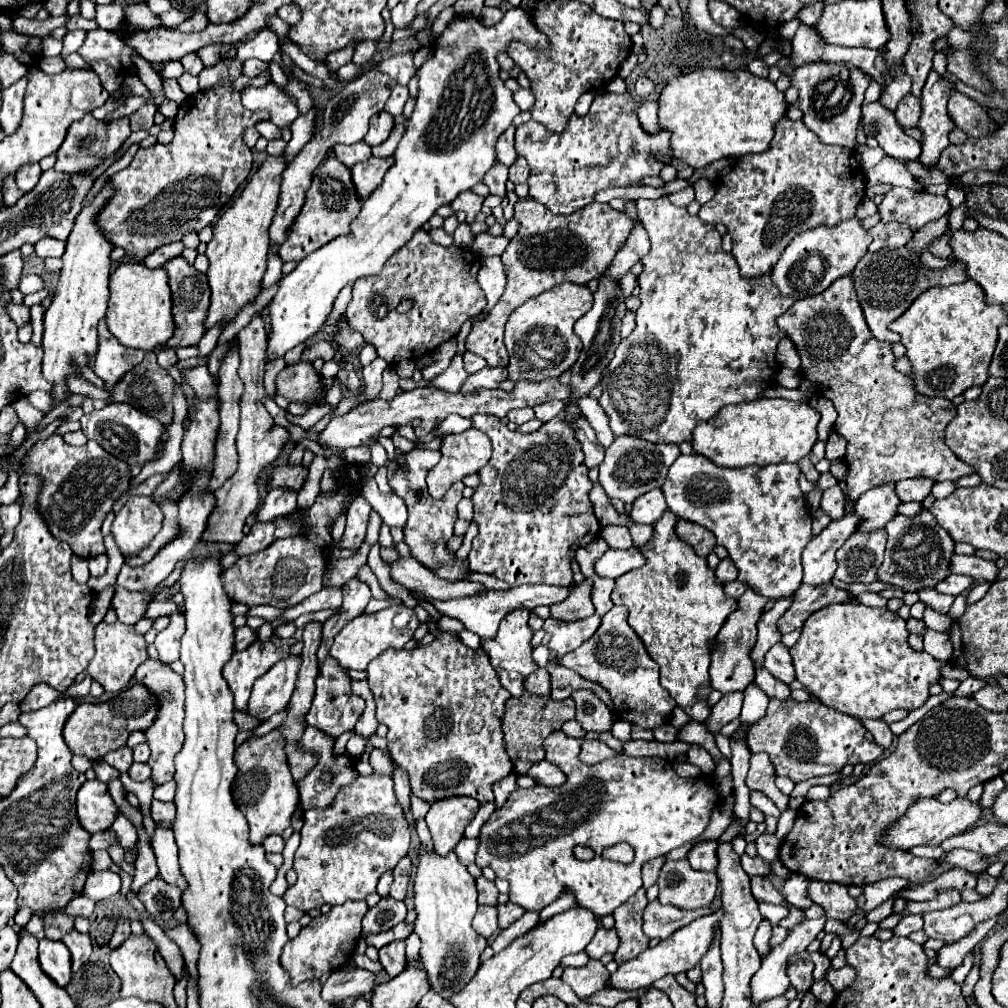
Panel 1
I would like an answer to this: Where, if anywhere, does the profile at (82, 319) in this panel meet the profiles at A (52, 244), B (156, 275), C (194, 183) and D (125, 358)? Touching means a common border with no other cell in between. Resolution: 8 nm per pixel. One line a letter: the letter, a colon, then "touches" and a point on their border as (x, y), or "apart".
A: touches (64, 249)
B: touches (109, 292)
C: touches (101, 211)
D: touches (98, 336)

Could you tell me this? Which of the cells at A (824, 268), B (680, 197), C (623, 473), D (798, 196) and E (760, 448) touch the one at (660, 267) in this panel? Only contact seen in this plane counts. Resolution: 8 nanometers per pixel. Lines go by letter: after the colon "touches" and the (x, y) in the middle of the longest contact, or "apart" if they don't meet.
A: touches (778, 288)
B: touches (674, 203)
C: touches (646, 439)
D: touches (739, 270)
E: touches (720, 411)

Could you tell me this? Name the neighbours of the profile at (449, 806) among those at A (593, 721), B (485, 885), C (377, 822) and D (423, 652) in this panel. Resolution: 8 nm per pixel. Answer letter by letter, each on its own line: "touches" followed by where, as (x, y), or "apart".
A: apart
B: apart
C: apart
D: touches (458, 795)

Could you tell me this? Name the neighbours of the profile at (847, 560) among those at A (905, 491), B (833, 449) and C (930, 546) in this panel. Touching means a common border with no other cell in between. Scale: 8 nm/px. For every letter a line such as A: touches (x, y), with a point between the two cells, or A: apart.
A: apart
B: apart
C: touches (883, 554)

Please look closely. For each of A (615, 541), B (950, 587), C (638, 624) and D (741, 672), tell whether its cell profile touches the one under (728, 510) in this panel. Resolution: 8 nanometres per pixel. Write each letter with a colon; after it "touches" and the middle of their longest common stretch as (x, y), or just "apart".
A: apart
B: apart
C: touches (673, 513)
D: touches (757, 592)

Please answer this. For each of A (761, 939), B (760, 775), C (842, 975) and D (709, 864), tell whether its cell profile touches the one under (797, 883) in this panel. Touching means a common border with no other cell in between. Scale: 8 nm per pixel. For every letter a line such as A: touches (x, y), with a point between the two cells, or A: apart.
A: apart
B: apart
C: apart
D: apart

